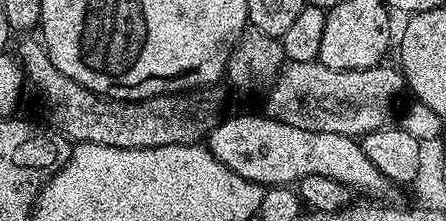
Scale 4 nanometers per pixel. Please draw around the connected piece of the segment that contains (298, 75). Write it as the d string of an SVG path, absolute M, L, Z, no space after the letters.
M318 60L314 62L288 62L275 77L274 81L267 87L268 99L262 106L263 113L270 118L277 118L282 124L294 124L294 128L306 128L306 132L338 132L342 136L350 136L359 139L365 134L374 132L375 130L385 129L389 125L388 117L392 114L392 109L396 106L396 101L400 98L400 93L405 93L406 79L395 65L381 64L379 66L371 66L365 70L335 70L334 68L326 68Z

